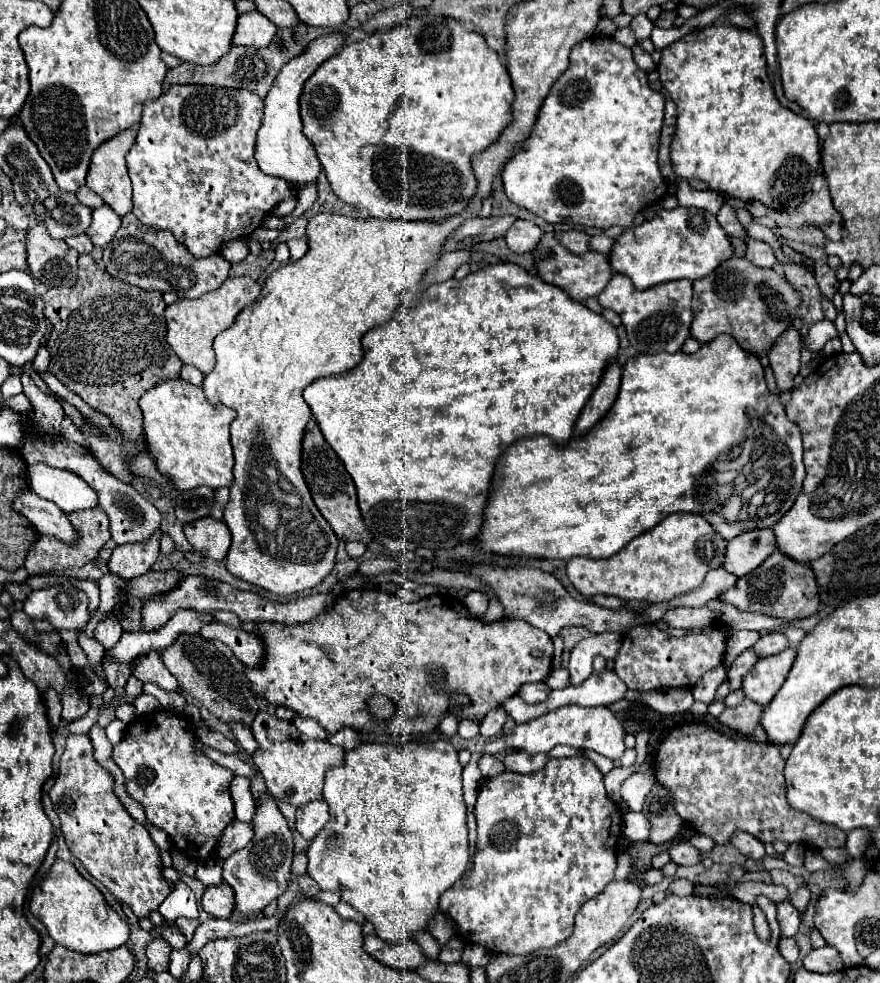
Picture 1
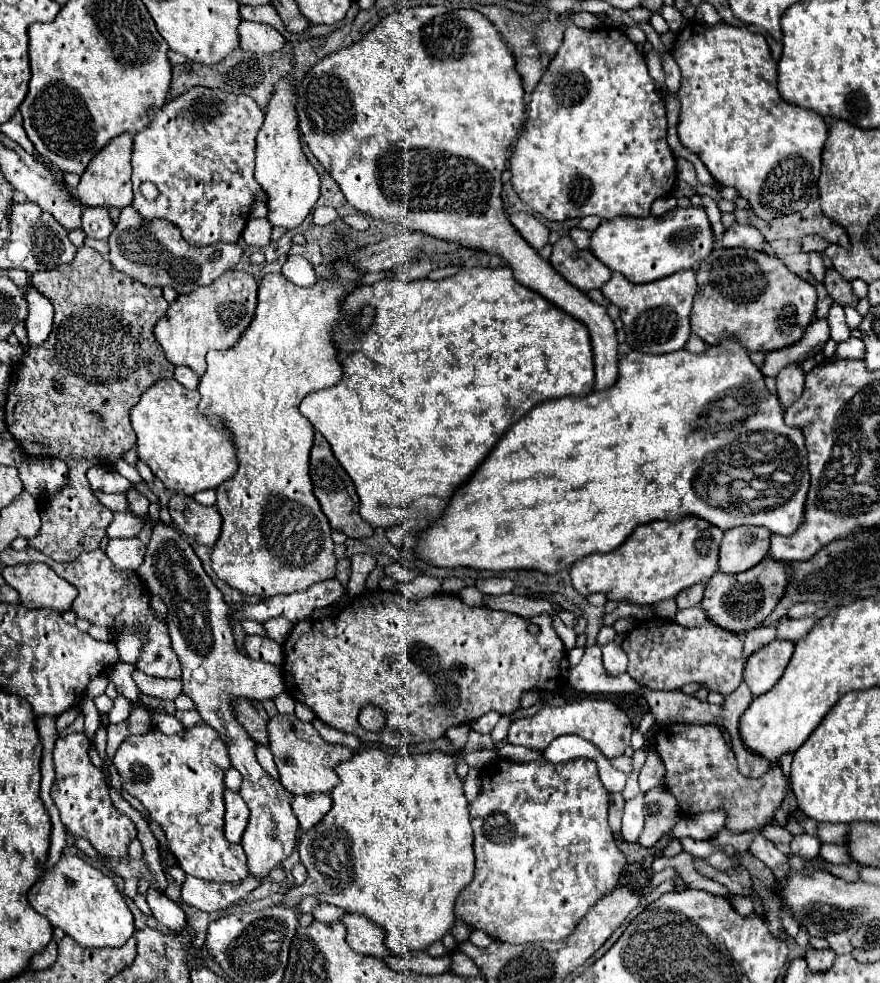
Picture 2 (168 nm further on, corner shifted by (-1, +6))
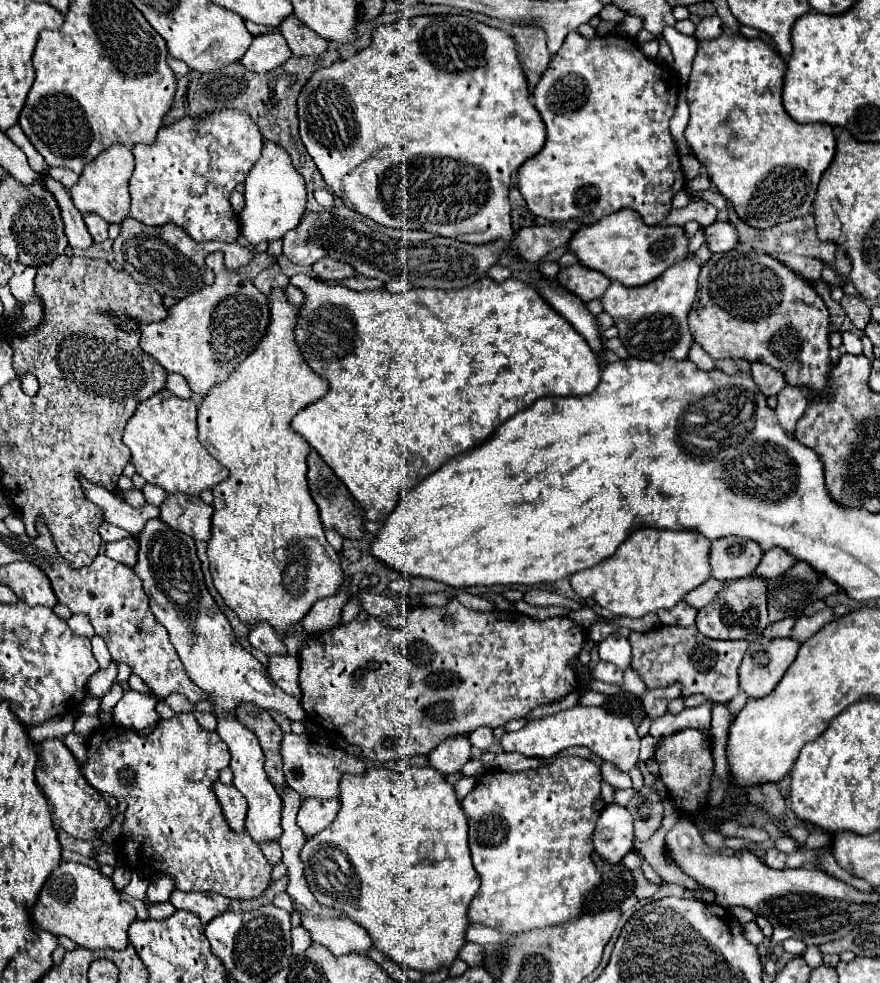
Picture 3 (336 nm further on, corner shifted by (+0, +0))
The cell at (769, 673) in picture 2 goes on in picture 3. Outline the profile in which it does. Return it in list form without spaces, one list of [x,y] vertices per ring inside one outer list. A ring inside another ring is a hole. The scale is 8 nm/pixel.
[[[756,638],[740,666],[740,688],[750,698],[768,696],[794,662],[798,648],[794,638]]]

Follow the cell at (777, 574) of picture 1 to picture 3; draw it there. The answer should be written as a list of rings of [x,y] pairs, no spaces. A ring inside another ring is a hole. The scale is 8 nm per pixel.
[[[744,578],[726,582],[720,594],[698,612],[696,626],[702,634],[716,640],[748,640],[752,642],[762,634],[768,626],[768,612],[766,612],[766,584],[762,578]]]

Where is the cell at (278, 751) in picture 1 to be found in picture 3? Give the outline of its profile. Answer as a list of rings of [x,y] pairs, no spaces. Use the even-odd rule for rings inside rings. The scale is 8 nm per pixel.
[[[284,734],[282,740],[282,758],[284,758],[284,774],[286,782],[292,790],[296,790],[302,798],[338,798],[340,788],[338,782],[342,774],[360,776],[366,772],[364,762],[346,750],[338,748],[324,736],[318,734]]]

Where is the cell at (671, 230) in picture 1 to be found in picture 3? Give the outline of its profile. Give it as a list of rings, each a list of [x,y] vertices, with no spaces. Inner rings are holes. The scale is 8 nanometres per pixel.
[[[620,210],[608,218],[602,218],[600,222],[582,226],[574,232],[572,242],[568,242],[568,250],[578,258],[578,262],[582,266],[602,272],[610,280],[616,280],[624,286],[644,286],[644,284],[652,282],[656,276],[660,276],[668,266],[692,258],[692,256],[688,256],[686,248],[688,248],[688,238],[684,236],[682,228],[678,228],[678,226],[646,226],[642,222],[642,218],[632,210]]]

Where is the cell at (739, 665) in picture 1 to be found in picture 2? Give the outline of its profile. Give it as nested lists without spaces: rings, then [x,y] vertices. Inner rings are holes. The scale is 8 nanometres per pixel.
[[[775,626],[749,630],[743,646],[743,658],[749,658],[753,652],[757,652],[757,648],[763,648],[763,644],[769,644],[773,638],[775,638]]]

